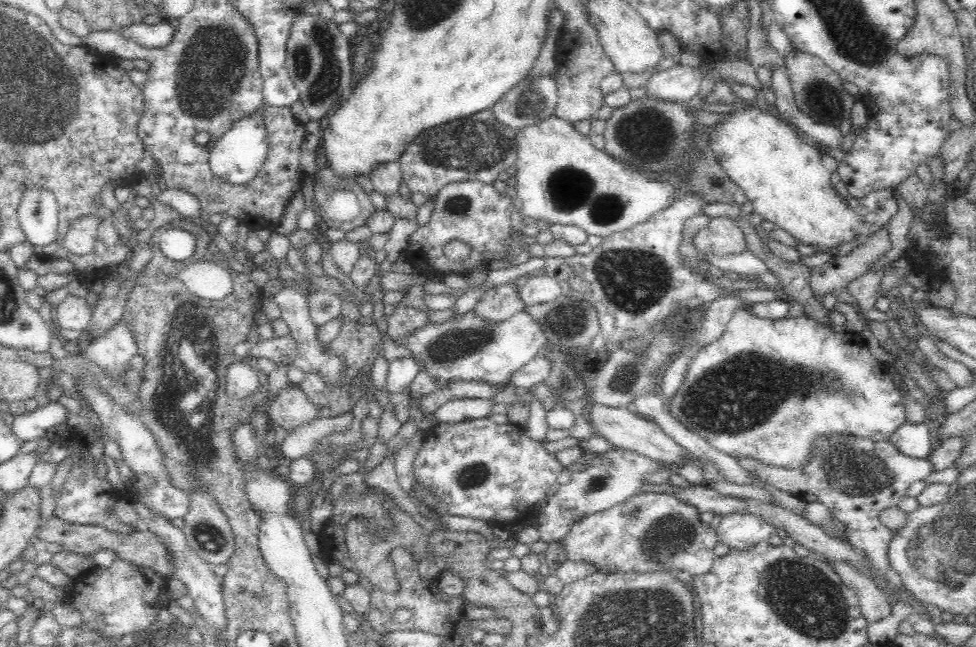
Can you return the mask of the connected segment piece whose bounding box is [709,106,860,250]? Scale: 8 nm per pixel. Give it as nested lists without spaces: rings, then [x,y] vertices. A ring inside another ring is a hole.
[[[754,106],[748,108],[748,110],[742,110],[742,112],[736,111],[736,114],[730,114],[726,120],[723,120],[713,127],[712,136],[709,136],[709,147],[714,150],[713,154],[716,154],[716,158],[720,165],[722,165],[723,170],[726,171],[726,174],[746,193],[747,200],[753,204],[753,212],[760,214],[762,220],[772,222],[776,228],[782,228],[782,230],[790,233],[790,235],[802,245],[810,245],[821,248],[822,250],[836,247],[842,249],[841,245],[857,239],[857,235],[859,234],[857,230],[860,222],[856,214],[850,210],[850,207],[846,206],[846,201],[836,192],[836,189],[832,188],[831,173],[821,163],[823,153],[798,137],[798,133],[796,133],[793,125],[788,123],[785,119],[781,119],[771,109],[762,112],[760,108]]]

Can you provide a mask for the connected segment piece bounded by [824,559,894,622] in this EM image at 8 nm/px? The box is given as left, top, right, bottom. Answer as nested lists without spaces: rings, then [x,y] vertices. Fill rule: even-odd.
[[[832,559],[824,561],[832,566],[832,569],[838,573],[842,581],[858,595],[859,607],[869,622],[876,622],[890,614],[894,604],[890,605],[887,602],[885,595],[880,593],[880,589],[876,587],[871,578],[868,578],[860,570],[851,566],[850,563]]]

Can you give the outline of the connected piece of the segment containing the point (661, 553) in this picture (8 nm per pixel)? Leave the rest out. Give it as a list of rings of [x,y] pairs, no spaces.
[[[646,492],[632,496],[613,508],[596,512],[572,524],[568,534],[559,541],[565,548],[565,557],[570,562],[589,562],[596,571],[616,569],[616,573],[646,573],[664,569],[672,574],[676,571],[690,573],[692,578],[710,572],[716,556],[713,548],[718,542],[716,530],[701,520],[701,513],[692,504],[687,504],[673,494]]]

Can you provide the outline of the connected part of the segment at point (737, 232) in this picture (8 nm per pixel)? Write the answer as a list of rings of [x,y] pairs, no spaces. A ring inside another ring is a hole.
[[[712,217],[710,224],[694,236],[700,256],[708,252],[717,255],[742,254],[747,250],[746,238],[740,227],[729,217]]]

